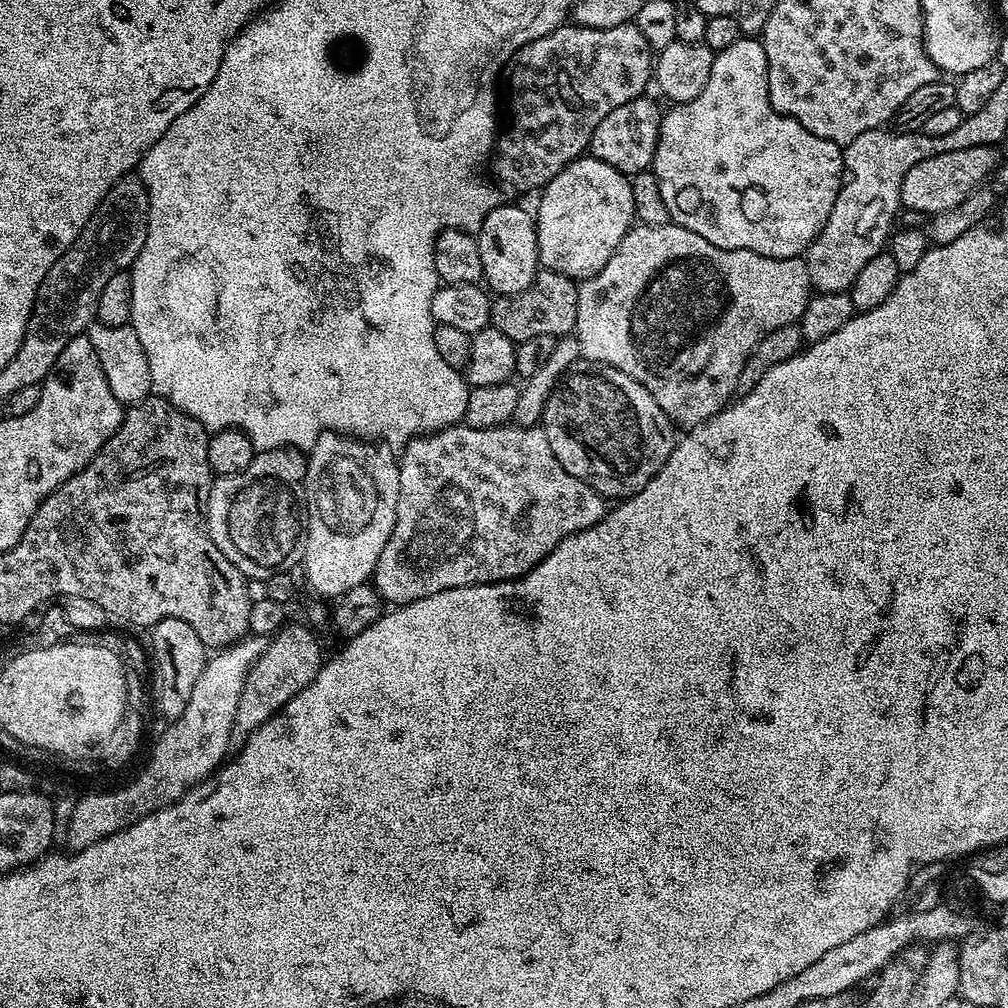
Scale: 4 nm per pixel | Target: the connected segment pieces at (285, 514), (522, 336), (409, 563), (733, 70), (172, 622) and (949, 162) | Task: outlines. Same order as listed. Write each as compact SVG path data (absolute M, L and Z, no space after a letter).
M271 448L265 452L257 451L246 470L213 479L208 495L210 538L245 577L266 581L279 572L292 572L303 561L306 535L305 463L305 453L299 448Z
M537 271L534 282L513 296L496 296L492 300L491 327L498 329L506 338L516 344L526 342L526 338L538 338L550 334L557 338L576 331L578 318L578 284L566 274Z
M461 422L415 436L401 452L394 530L370 577L381 601L392 606L467 584L517 580L549 556L562 538L594 526L606 511L604 496L562 468L540 426L471 428Z
M742 38L734 42L734 46L726 46L726 50L715 53L712 57L710 78L698 94L685 104L672 104L663 113L660 121L660 137L656 143L656 153L652 159L651 172L658 178L658 187L662 190L662 198L666 201L666 210L671 223L680 224L686 230L706 238L719 248L726 250L754 250L754 254L762 254L766 258L790 258L800 256L822 230L826 218L830 218L830 210L834 210L834 202L840 193L840 186L845 179L844 153L841 145L830 142L826 138L818 138L818 134L810 134L794 117L783 116L772 109L768 97L768 63L763 43L756 38Z
M166 618L153 624L152 652L150 648L150 700L156 703L156 708L165 716L165 721L171 722L186 710L186 702L190 702L190 693L194 691L194 682L198 682L198 674L202 674L206 659L206 649L202 638L186 626L178 618Z
M974 146L966 150L950 150L918 162L902 178L900 203L917 214L935 214L954 210L975 188L979 188L995 173L998 167L997 149L992 146Z

